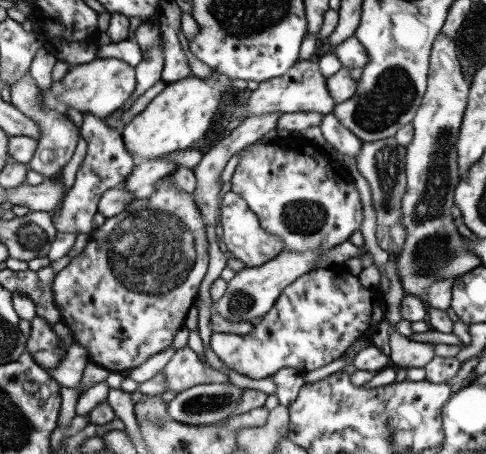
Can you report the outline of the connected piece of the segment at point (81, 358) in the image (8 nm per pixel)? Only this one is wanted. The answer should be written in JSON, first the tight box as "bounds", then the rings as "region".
{"bounds":[45,339,88,389],"region":[[[73,339],[58,365],[45,370],[45,374],[60,386],[69,389],[77,388],[82,378],[83,368],[88,361],[87,349]]]}

